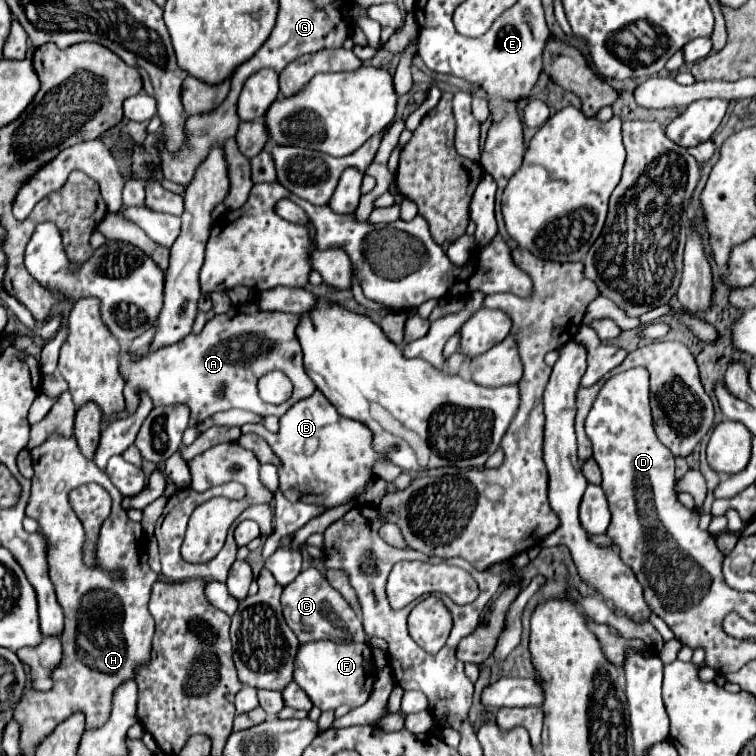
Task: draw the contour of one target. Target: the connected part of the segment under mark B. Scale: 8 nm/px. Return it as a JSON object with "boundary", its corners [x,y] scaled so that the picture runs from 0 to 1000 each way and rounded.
{"boundary":[[[421,516],[410,526],[392,532],[370,553],[366,573],[353,570],[347,560],[324,561],[319,571],[339,571],[370,606],[370,648],[384,664],[407,664],[429,672],[463,667],[497,632],[495,614],[513,608],[505,598],[495,595],[492,569],[474,556],[447,548]]]}

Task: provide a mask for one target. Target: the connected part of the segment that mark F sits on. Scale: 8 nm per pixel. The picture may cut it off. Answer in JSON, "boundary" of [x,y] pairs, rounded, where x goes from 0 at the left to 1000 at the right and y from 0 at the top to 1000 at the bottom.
{"boundary":[[[421,847],[410,852],[397,852],[392,876],[389,876],[389,902],[399,907],[418,937],[444,939],[447,934],[458,931],[463,937],[479,934],[495,907],[495,873],[489,852],[463,852],[463,849],[437,849]]]}

